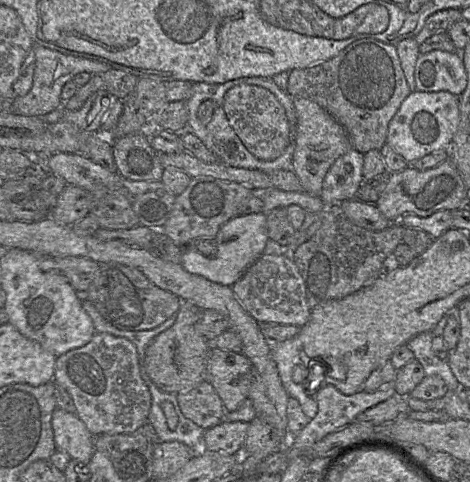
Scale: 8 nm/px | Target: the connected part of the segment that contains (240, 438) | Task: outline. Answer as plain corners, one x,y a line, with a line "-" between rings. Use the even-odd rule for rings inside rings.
222,421
205,430
202,449
242,456
248,427
249,423
247,422

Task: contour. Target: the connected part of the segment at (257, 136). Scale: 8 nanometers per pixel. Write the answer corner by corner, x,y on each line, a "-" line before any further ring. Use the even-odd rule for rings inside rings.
256,85
234,86
225,93
223,108
235,133
246,149
258,159
274,160
291,143
291,126
286,111
269,90

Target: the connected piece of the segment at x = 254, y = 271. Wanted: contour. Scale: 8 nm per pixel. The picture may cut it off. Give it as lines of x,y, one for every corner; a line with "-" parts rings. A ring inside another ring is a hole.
263,254
231,286
243,308
258,323
272,322
302,327
310,316
304,280
286,255

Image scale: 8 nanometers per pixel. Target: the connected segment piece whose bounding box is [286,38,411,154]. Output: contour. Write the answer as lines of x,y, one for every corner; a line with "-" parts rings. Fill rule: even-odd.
374,38
354,41
325,62
290,71
286,91
324,108
343,126
352,148
362,154
386,144
389,123
411,92
396,47

